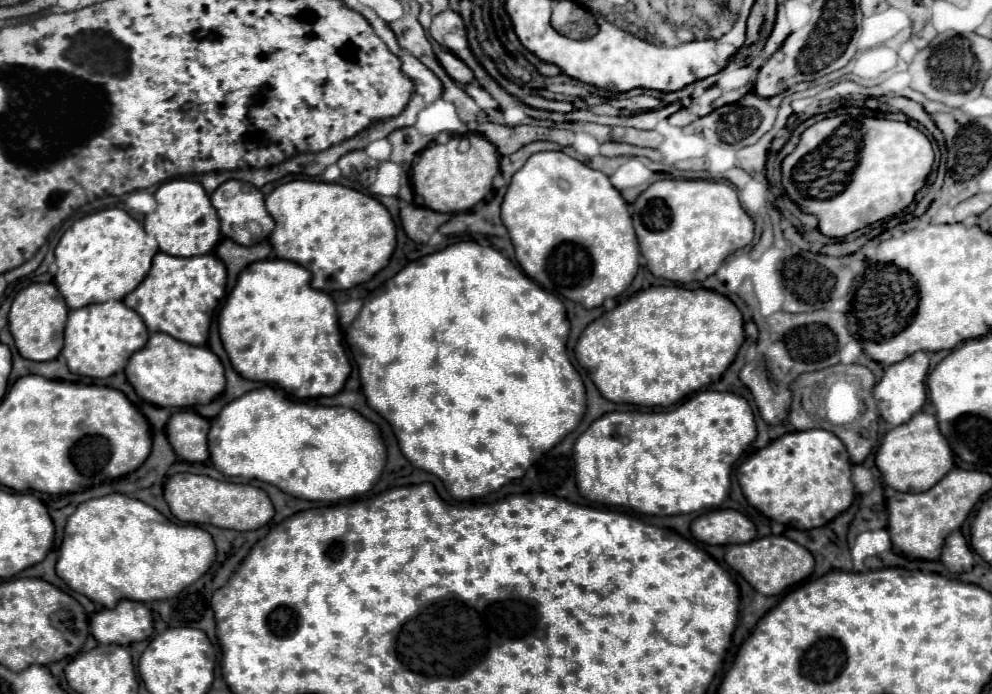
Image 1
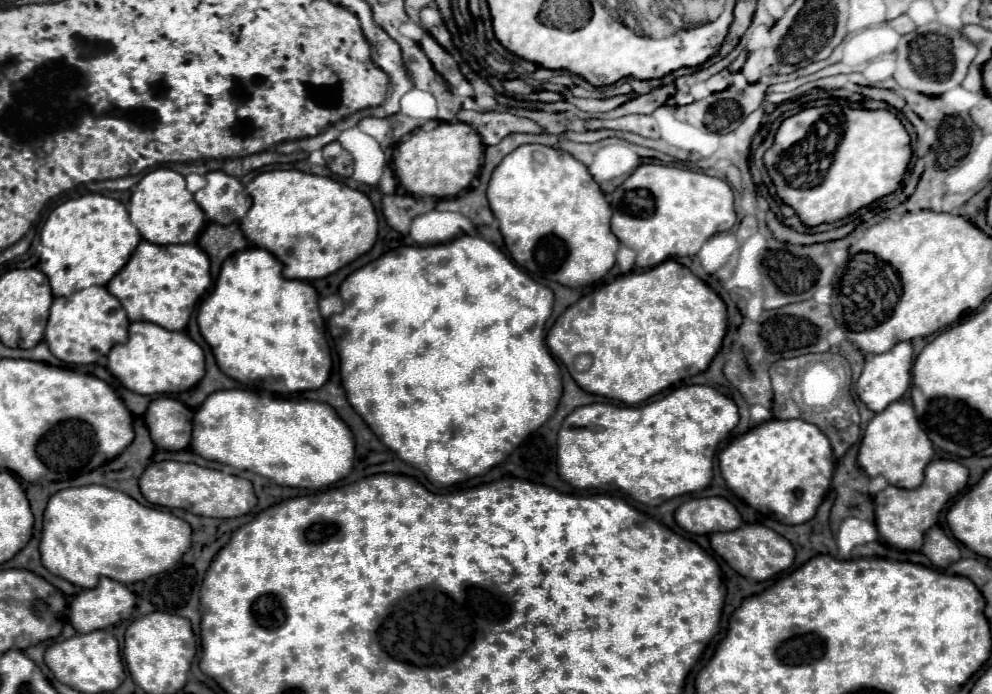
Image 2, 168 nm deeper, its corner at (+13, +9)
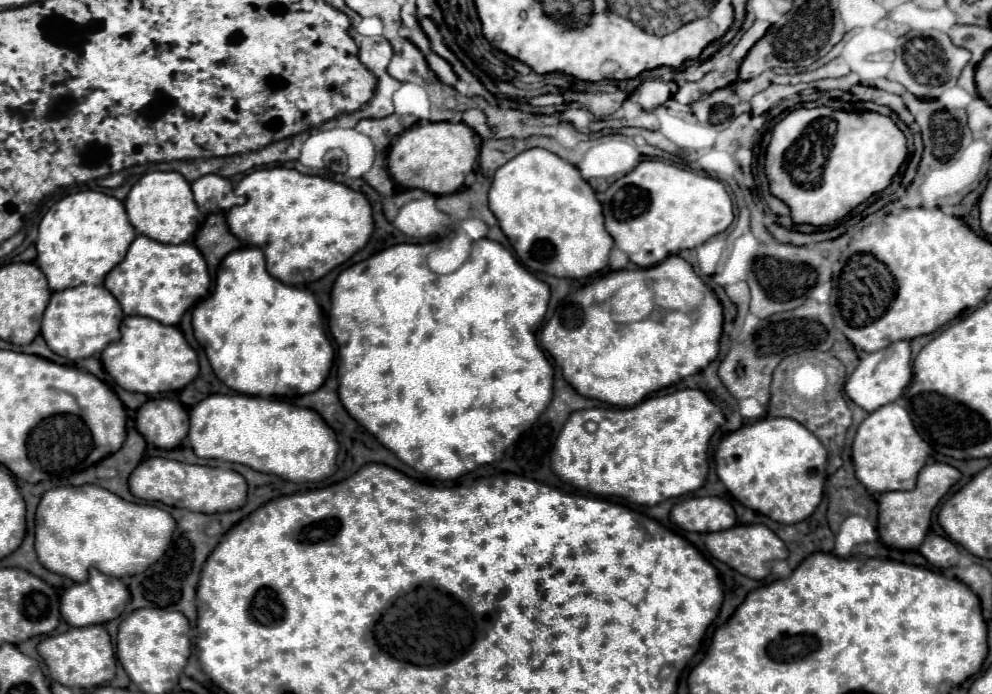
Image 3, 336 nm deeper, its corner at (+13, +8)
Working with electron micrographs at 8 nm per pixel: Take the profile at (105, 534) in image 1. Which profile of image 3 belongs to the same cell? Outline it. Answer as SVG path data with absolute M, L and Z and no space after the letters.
M80 485L80 487L56 487L42 495L42 501L36 511L36 553L40 563L58 575L70 577L76 583L88 579L90 569L98 569L104 575L126 577L138 575L154 565L166 551L172 541L176 521L170 513L152 507L124 501L112 491L98 485Z

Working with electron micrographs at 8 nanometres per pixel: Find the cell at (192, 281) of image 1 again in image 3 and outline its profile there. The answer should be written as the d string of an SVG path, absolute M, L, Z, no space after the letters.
M138 235L124 261L106 275L104 287L118 299L124 315L142 315L164 325L178 325L182 315L208 295L210 277L202 253L192 243L164 245Z

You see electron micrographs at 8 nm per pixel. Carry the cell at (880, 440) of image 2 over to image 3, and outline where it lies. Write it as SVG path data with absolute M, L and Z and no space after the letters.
M888 403L878 411L870 413L858 427L858 433L852 443L852 461L856 477L862 479L870 493L914 487L918 471L926 465L930 453L930 445L918 435L918 431L910 423L908 411L898 403Z

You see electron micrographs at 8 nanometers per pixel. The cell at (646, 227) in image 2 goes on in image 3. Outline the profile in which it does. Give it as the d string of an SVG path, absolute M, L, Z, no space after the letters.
M642 161L634 171L620 177L606 189L602 207L606 217L606 231L612 235L616 247L626 251L630 261L638 267L652 267L682 249L694 249L710 237L726 231L734 221L732 199L718 179L668 165L664 161Z

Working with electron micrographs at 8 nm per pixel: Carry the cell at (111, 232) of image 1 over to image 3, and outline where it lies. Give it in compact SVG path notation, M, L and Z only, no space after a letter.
M80 191L56 201L42 217L36 241L36 265L48 279L52 291L78 285L100 285L104 277L124 259L136 231L128 221L124 203L100 191Z

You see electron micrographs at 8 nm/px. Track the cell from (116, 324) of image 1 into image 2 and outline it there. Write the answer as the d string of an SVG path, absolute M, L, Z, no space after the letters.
M90 286L66 298L54 298L44 340L48 342L50 352L62 362L92 364L100 356L106 356L114 344L126 342L128 326L130 320L126 318L118 298L114 298L104 286Z

